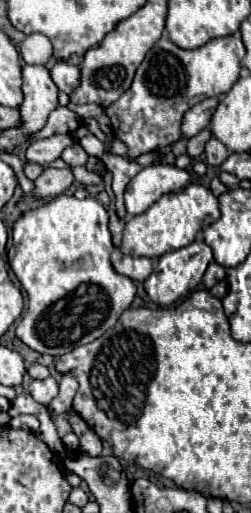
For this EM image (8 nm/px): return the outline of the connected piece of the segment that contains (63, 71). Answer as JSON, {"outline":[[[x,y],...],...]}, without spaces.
{"outline":[[[55,63],[55,67],[49,73],[51,73],[51,79],[55,81],[55,85],[59,87],[59,91],[65,91],[67,95],[71,95],[71,91],[75,91],[75,87],[79,87],[79,67],[77,65]]]}

